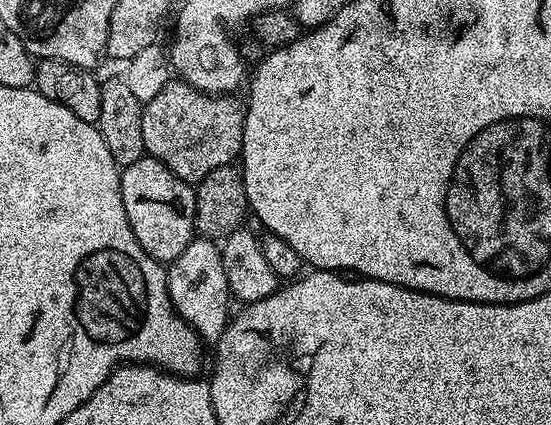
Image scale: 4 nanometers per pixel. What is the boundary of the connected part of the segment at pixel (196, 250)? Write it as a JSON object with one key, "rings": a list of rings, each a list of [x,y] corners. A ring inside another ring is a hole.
{"rings":[[[192,239],[189,245],[185,245],[185,253],[174,259],[166,272],[169,297],[175,312],[198,333],[200,340],[218,341],[229,322],[227,306],[233,303],[220,244],[214,239]]]}

